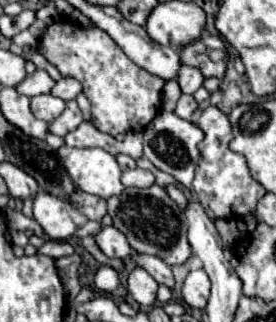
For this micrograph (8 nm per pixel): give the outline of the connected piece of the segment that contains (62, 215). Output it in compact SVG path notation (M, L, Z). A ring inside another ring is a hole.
M39 192L35 196L33 218L45 230L45 234L53 240L67 240L69 236L73 236L77 228L65 208L65 202L47 192Z

